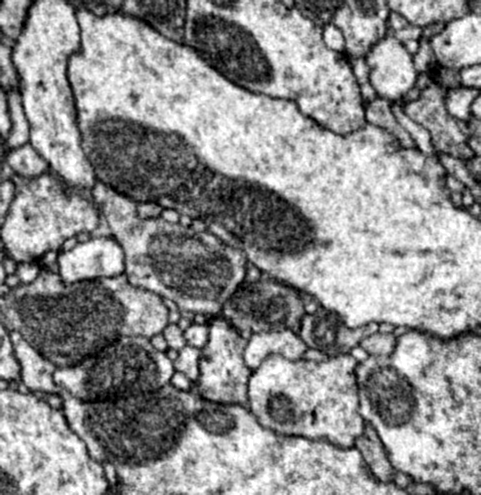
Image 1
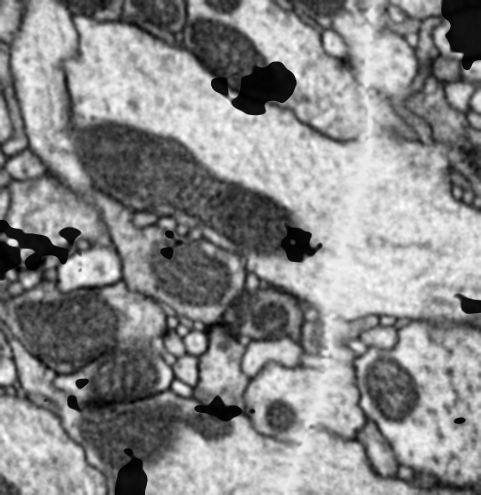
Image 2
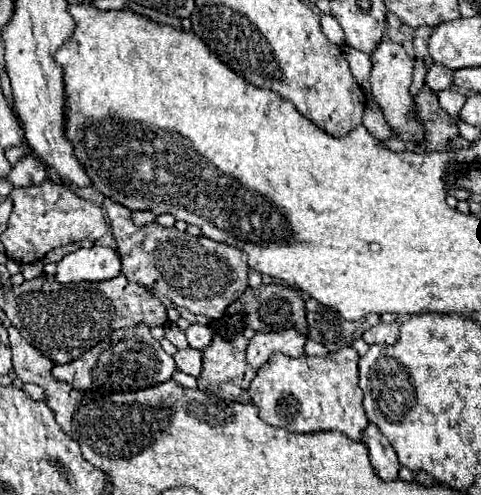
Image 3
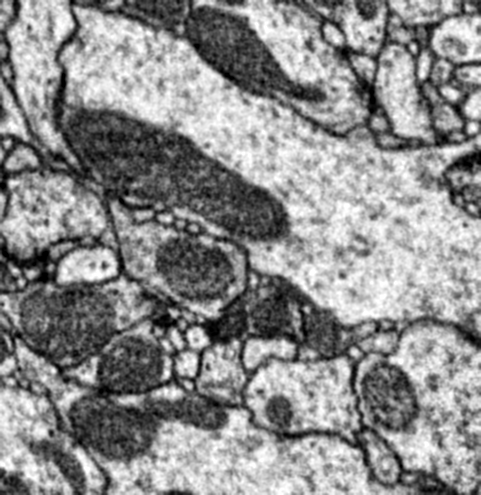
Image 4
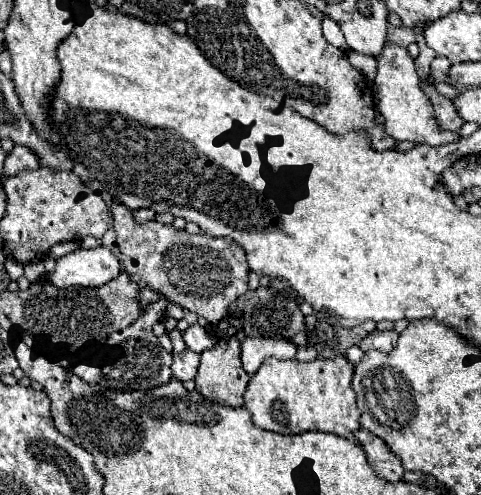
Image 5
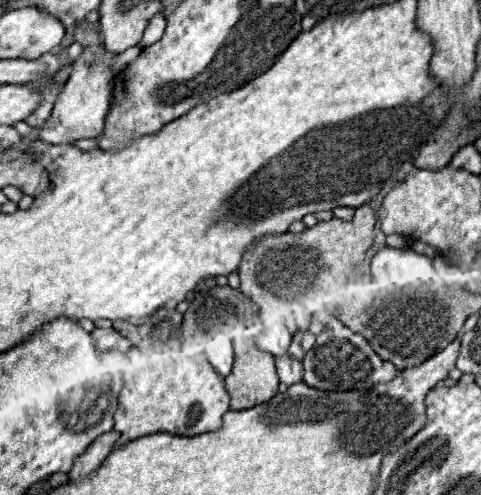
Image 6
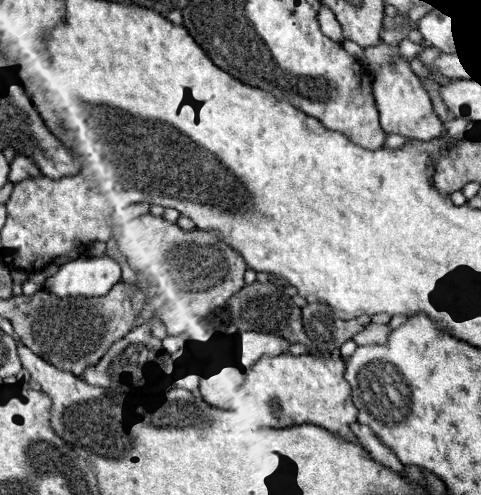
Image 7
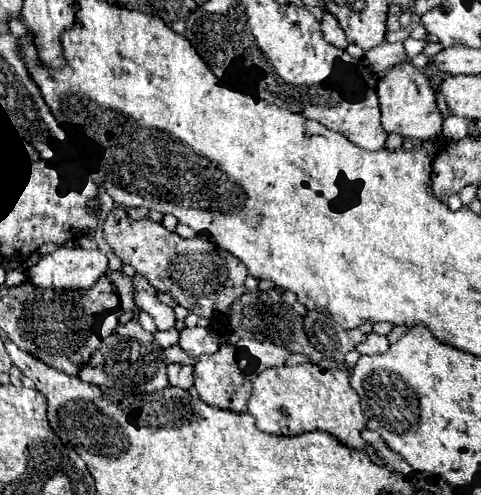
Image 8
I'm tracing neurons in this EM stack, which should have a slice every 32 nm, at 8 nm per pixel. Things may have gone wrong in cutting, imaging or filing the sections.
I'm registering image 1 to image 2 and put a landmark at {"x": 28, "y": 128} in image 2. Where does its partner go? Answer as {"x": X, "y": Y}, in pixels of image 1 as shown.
{"x": 29, "y": 121}

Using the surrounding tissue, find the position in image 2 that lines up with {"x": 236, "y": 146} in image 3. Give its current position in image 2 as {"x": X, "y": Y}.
{"x": 235, "y": 153}

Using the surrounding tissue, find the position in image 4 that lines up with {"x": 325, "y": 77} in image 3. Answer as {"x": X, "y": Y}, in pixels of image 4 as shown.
{"x": 327, "y": 82}

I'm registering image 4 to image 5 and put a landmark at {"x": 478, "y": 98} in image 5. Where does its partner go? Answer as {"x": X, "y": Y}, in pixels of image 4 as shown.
{"x": 478, "y": 98}

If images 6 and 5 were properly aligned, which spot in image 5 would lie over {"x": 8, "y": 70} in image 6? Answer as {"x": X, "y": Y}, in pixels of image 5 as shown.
{"x": 479, "y": 72}

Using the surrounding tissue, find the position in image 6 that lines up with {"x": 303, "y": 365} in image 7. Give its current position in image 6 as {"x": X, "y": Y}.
{"x": 165, "y": 370}

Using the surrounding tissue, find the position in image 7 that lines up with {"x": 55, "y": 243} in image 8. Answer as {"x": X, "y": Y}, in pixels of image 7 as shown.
{"x": 68, "y": 256}

